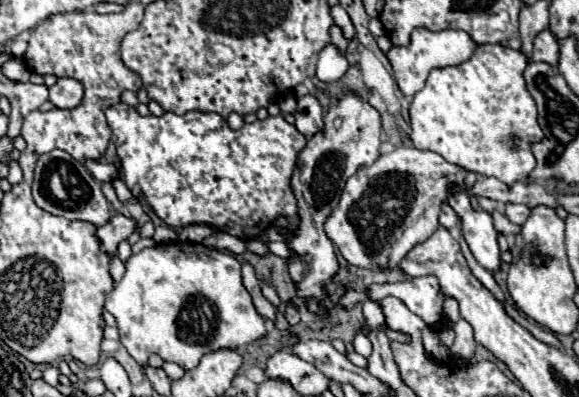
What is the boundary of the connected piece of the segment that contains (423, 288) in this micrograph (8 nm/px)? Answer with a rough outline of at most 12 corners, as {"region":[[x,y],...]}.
{"region":[[437,278],[371,284],[367,298],[397,296],[427,326],[443,316]]}

